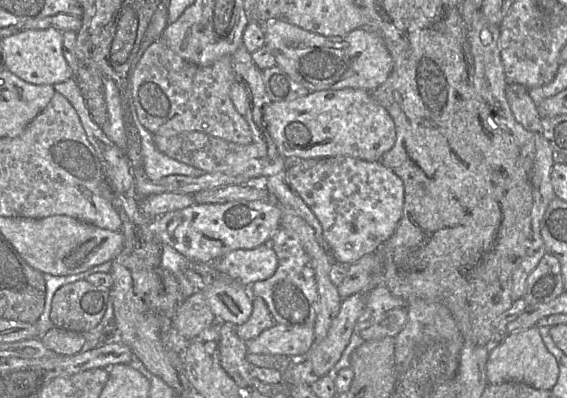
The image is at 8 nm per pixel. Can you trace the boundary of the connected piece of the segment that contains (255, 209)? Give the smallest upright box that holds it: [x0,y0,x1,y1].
[152,200,282,263]

